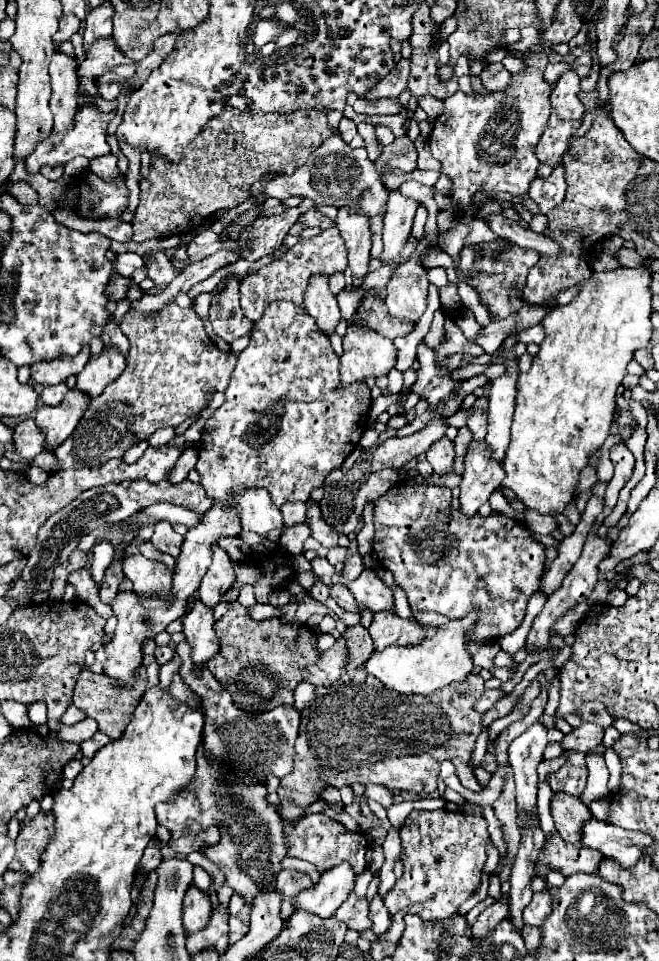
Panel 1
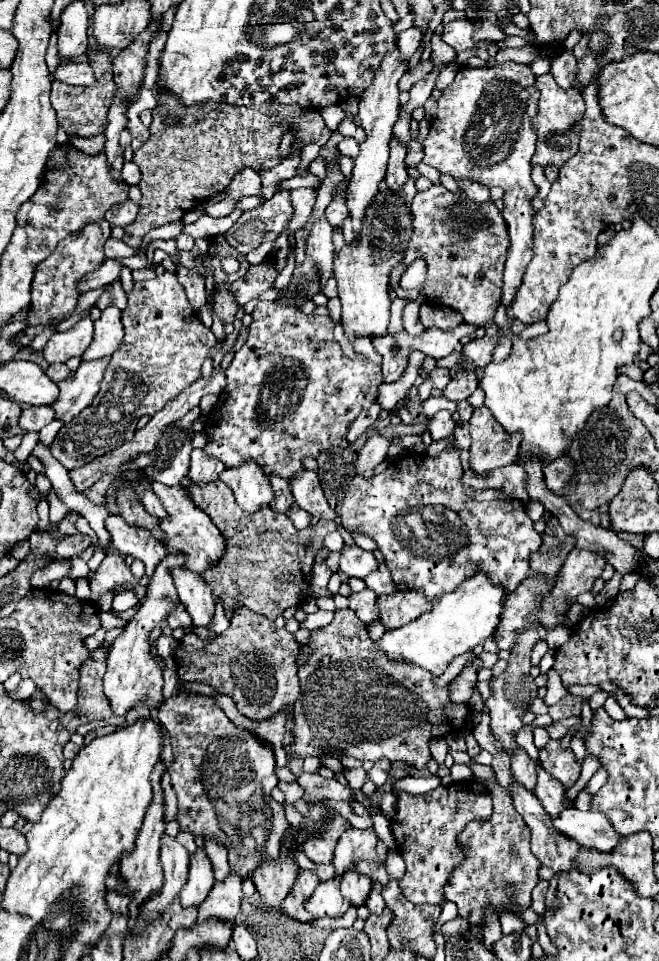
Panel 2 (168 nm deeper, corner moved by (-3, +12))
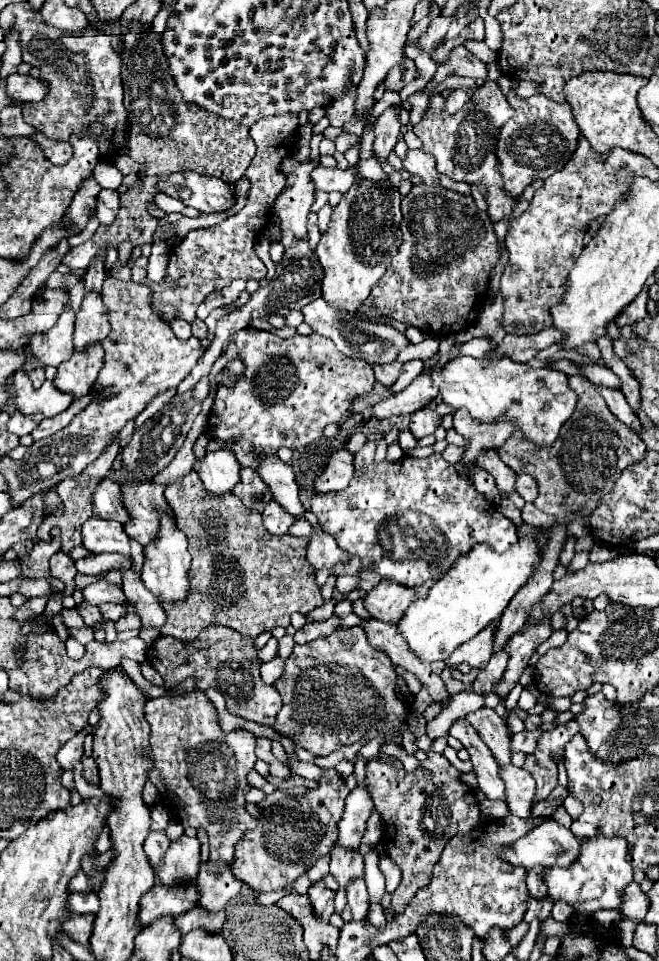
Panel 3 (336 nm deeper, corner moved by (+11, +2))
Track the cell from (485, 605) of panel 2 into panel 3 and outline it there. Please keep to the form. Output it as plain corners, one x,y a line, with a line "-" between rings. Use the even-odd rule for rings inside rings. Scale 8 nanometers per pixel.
522,524
518,526
518,544
512,546
510,550
506,550
504,554
496,554
490,546
486,544
478,544
474,546
474,550
470,550
470,554
462,556
456,560
456,564
446,572
444,578
436,580
434,586
430,588
428,596
424,600
416,600
410,604
410,608
406,610
404,618
398,622
398,632
402,634
402,638
406,640
408,648
424,662
434,662
434,660
446,660
450,658
450,654
462,646
464,642
472,640
478,632
482,632
492,620
498,620
504,612
504,608
508,606
510,598
518,592
518,588
528,580
528,576
532,574
532,570
538,564
538,550
540,550
540,542
536,540
540,528
530,526
530,524

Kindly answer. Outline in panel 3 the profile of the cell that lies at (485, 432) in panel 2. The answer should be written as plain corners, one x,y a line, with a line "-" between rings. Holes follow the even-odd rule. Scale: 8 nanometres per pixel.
456,410
454,428
468,442
464,446
464,456
462,456
464,464
476,464
476,458
480,454
500,448
514,432
512,422
498,422
498,424
482,426
480,422
474,422
470,414
466,414
466,410

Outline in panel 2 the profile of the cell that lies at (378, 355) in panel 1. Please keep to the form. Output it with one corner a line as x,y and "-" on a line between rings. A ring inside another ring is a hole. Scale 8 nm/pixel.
382,182
372,204
366,208
358,240
336,252
334,278
338,282
338,298
342,302
342,326
350,342
358,336
380,336
388,330
390,272
404,258
410,238
412,212
404,202
402,192
392,192

